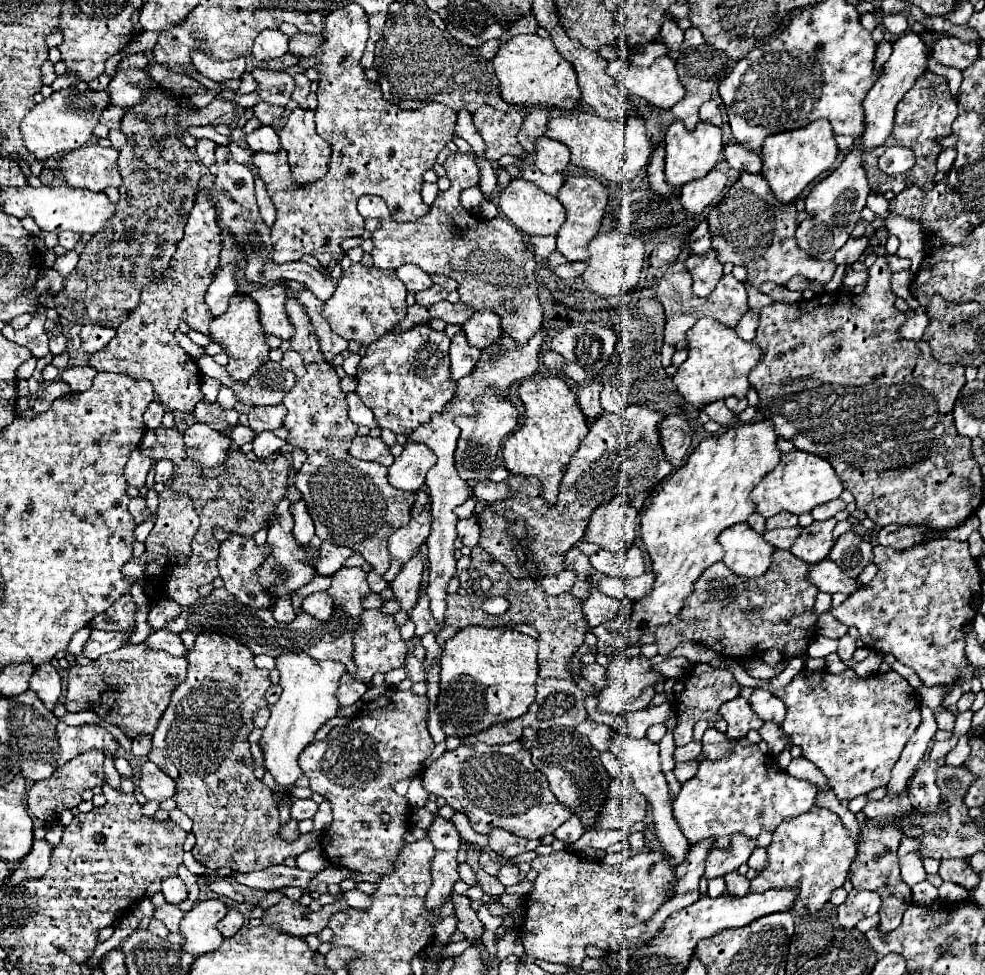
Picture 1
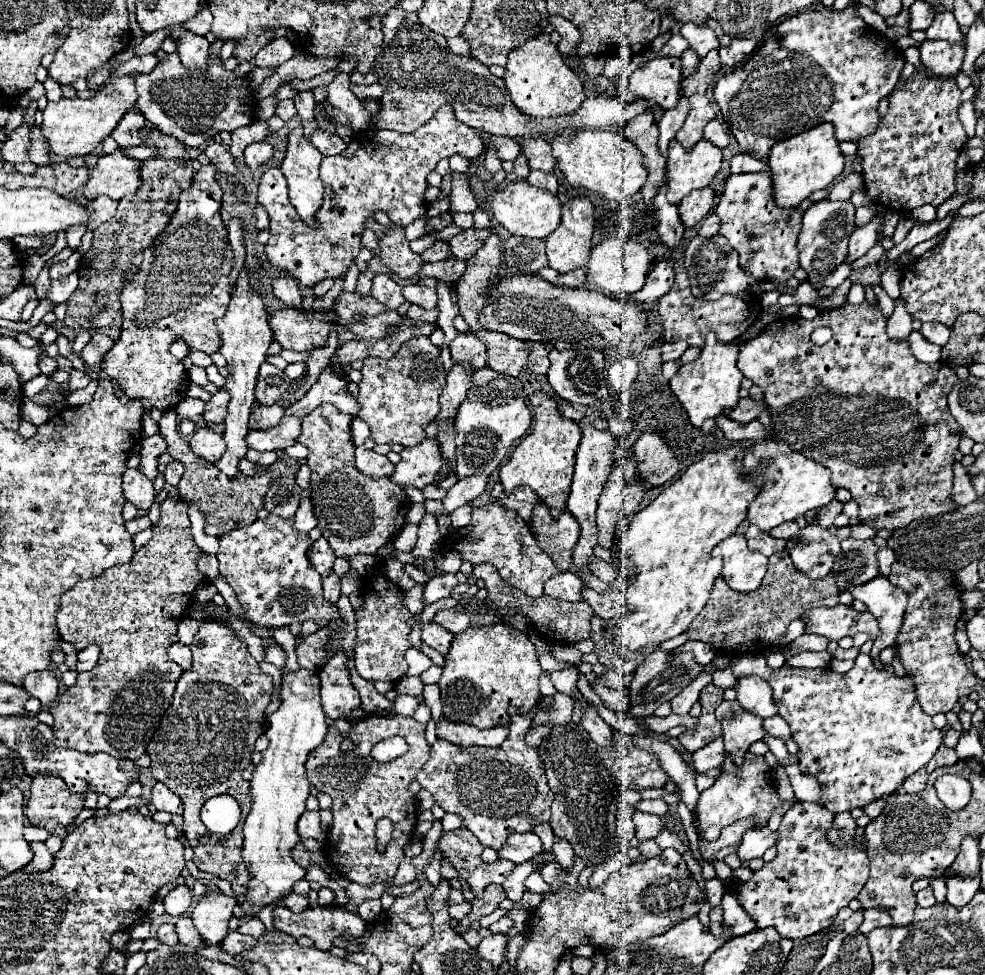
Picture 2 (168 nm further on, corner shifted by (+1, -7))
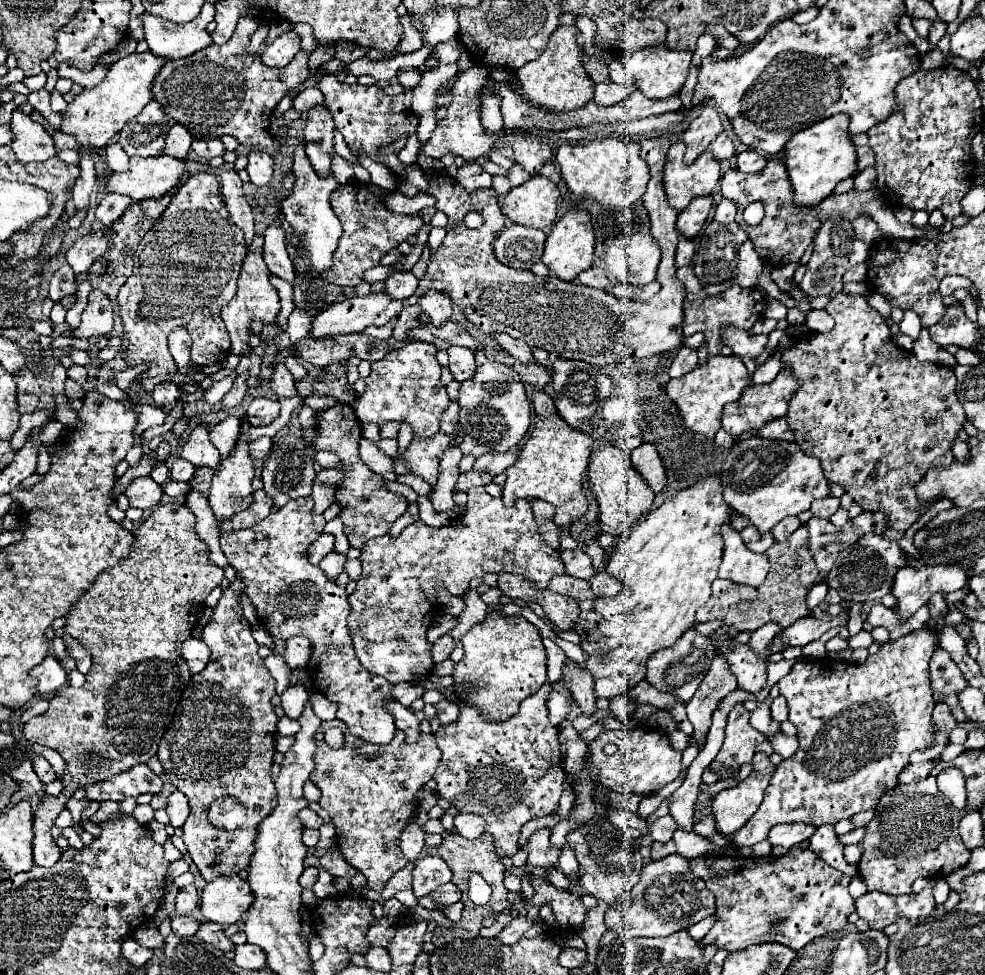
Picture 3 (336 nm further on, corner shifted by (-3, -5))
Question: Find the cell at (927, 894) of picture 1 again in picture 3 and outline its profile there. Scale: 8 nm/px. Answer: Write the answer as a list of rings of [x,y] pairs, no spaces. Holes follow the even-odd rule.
[[[939,878],[937,886],[935,886],[935,902],[937,902],[937,904],[943,904],[943,902],[949,898],[949,894],[951,894],[949,884],[947,884],[943,878]]]

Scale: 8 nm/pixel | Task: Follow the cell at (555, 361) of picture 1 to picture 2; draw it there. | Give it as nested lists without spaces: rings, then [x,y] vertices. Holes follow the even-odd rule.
[[[535,342],[531,346],[531,352],[529,352],[529,368],[535,372],[535,374],[545,374],[549,370],[549,358],[547,358],[547,350],[543,344]]]

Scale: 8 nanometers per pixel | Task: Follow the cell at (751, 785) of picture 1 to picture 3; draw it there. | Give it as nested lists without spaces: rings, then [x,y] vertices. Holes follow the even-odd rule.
[[[755,754],[753,772],[739,786],[717,794],[717,798],[713,800],[713,814],[721,834],[735,834],[747,824],[747,818],[757,812],[773,770],[775,766],[771,764],[767,754]]]

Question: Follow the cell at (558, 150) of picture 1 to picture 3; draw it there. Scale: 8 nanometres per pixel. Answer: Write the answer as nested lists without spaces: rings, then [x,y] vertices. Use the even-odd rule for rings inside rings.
[[[521,138],[513,142],[513,152],[515,152],[515,162],[521,164],[529,174],[539,174],[541,166],[545,160],[553,158],[553,150],[535,138]]]

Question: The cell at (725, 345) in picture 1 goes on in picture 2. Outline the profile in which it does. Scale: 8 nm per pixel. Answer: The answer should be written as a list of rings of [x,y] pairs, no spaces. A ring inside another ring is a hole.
[[[709,332],[705,336],[705,346],[701,348],[701,354],[679,368],[679,372],[671,378],[669,386],[677,400],[683,404],[691,424],[699,428],[703,420],[717,418],[725,410],[735,408],[739,402],[739,386],[743,380],[743,374],[737,368],[737,356],[739,356],[739,344],[727,344],[719,342],[715,332]]]

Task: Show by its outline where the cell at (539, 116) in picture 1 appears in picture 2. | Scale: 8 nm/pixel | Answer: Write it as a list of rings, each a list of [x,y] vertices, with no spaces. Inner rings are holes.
[[[519,154],[513,164],[515,164],[515,174],[517,174],[517,178],[527,178],[527,174],[531,172],[529,162],[527,162],[527,156],[525,156],[525,154]]]

